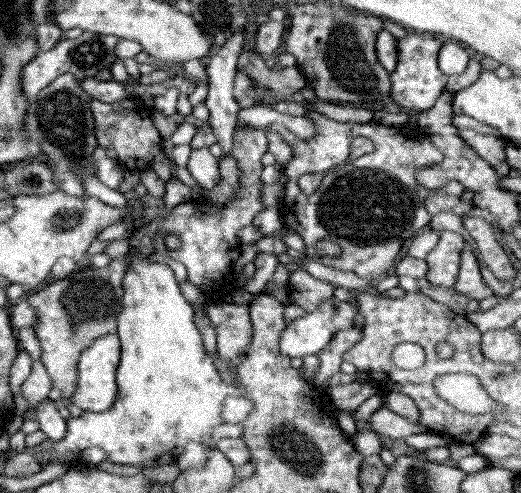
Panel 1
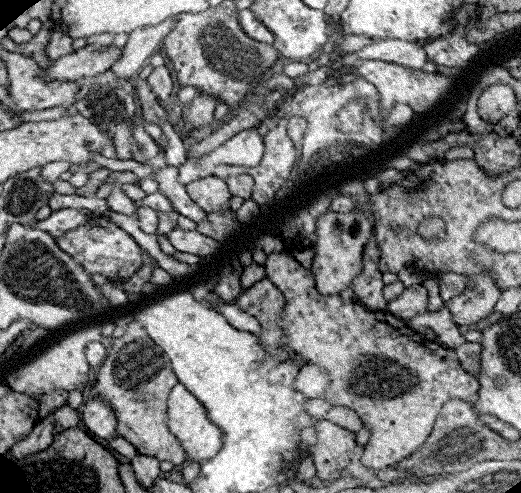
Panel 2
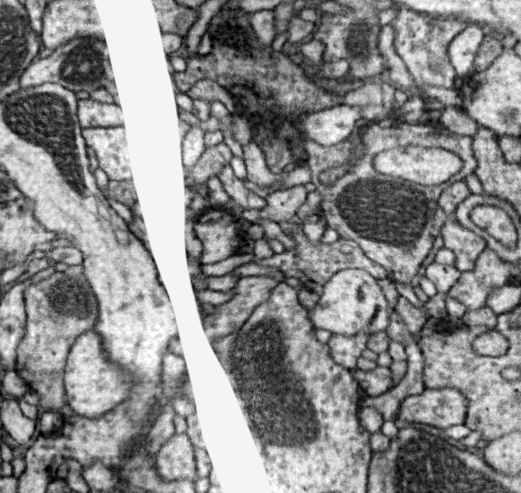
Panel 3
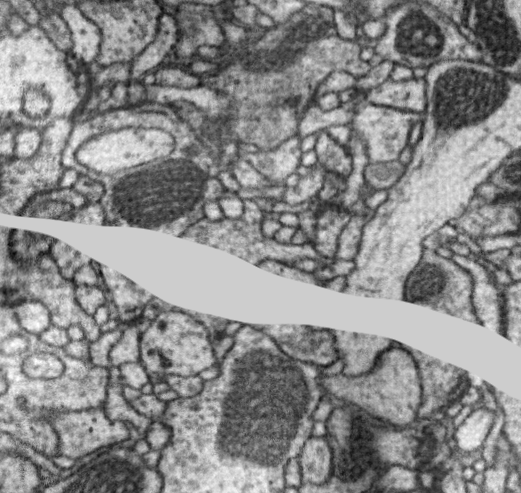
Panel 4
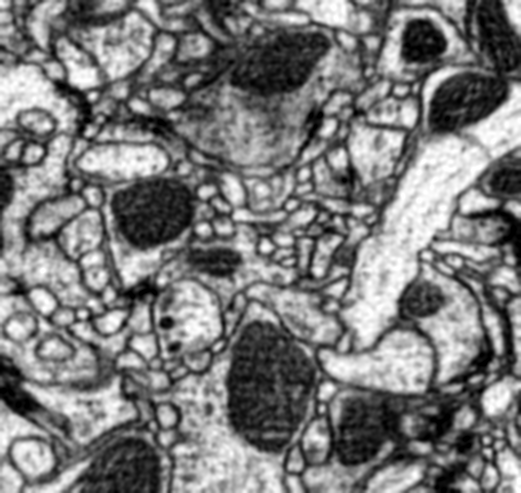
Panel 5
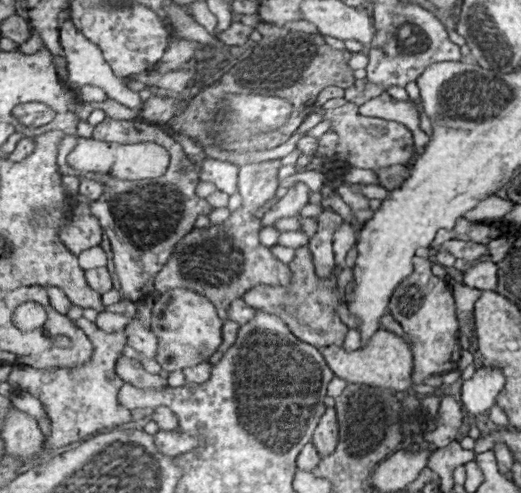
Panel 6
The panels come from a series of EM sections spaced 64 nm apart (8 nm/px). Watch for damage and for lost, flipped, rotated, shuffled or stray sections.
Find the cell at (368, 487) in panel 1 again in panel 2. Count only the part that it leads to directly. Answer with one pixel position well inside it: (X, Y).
(468, 353)

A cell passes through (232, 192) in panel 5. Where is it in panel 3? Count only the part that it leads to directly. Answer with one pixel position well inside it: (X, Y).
(281, 206)

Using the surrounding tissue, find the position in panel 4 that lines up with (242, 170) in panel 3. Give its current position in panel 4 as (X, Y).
(305, 157)

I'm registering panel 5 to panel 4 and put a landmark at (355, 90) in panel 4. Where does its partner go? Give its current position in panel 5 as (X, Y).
(355, 110)

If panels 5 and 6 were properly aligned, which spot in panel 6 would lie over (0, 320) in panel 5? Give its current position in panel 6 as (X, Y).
(11, 312)

